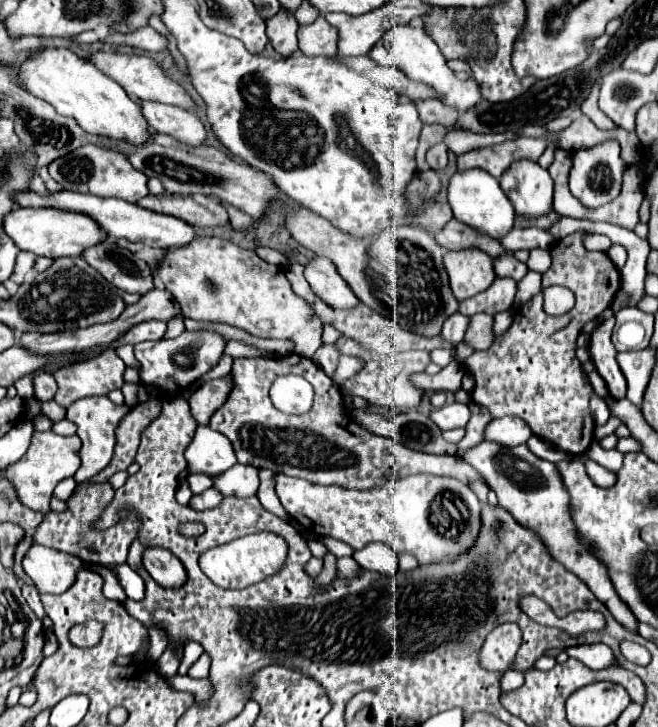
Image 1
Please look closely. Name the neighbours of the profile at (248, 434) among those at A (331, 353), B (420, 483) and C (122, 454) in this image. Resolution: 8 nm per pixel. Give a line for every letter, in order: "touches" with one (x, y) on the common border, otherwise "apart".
A: touches (321, 369)
B: touches (431, 474)
C: apart

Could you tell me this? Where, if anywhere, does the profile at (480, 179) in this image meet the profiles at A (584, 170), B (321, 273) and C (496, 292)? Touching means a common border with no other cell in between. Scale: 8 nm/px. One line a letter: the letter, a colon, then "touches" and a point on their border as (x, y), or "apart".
A: apart
B: apart
C: apart

